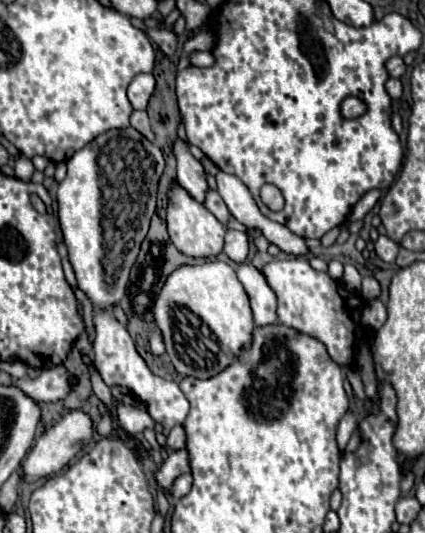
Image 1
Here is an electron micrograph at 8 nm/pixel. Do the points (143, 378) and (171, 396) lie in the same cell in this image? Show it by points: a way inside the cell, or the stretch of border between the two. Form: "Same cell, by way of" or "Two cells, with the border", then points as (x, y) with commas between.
Same cell, by way of (152, 396)

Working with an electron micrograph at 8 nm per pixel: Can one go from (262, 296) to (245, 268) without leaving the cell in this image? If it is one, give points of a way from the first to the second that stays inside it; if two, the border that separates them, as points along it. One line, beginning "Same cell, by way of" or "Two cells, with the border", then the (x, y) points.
Same cell, by way of (257, 282)

